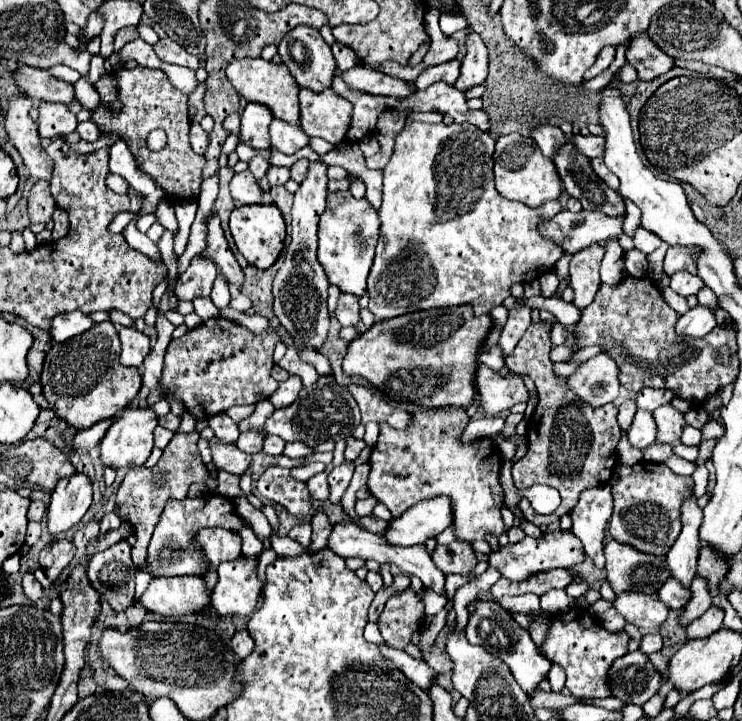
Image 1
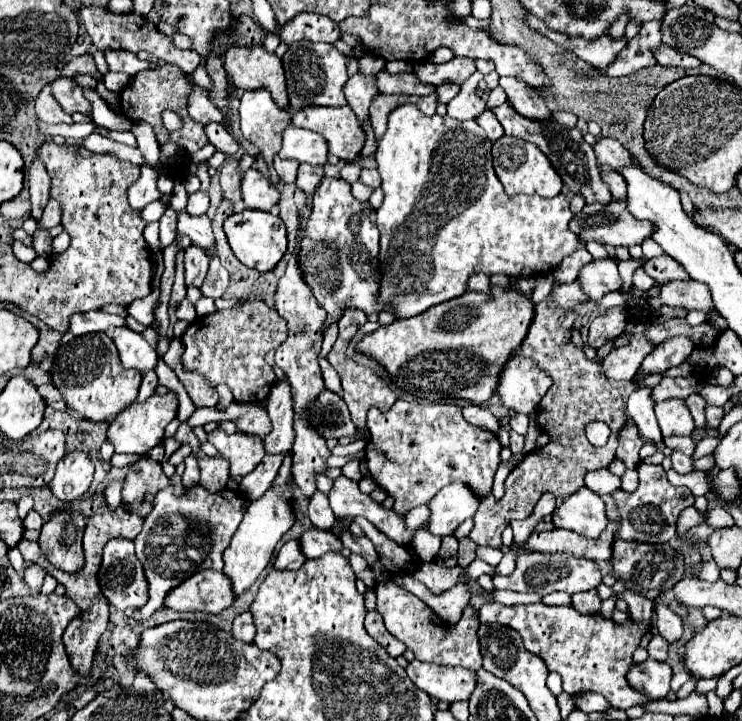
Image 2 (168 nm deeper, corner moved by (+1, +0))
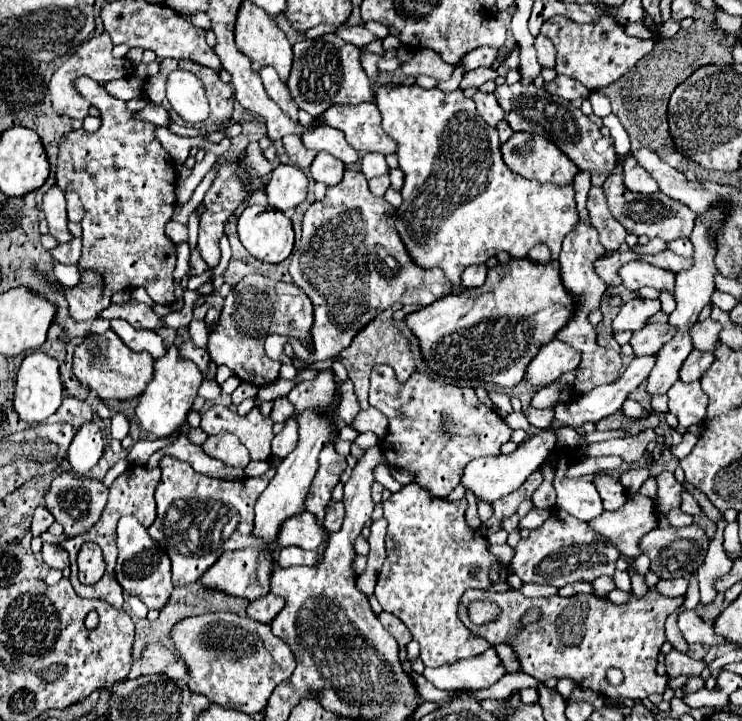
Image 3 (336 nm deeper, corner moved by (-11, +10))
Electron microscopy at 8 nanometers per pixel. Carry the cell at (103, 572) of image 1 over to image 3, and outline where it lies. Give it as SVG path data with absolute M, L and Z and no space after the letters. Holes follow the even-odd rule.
M128 515L118 521L118 563L116 563L116 579L128 595L138 597L148 609L162 609L172 593L170 581L170 559L160 547L148 537L146 529L136 521L136 517Z

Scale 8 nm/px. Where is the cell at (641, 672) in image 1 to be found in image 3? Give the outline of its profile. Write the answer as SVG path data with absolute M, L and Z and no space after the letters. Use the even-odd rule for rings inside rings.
M670 651L666 655L664 663L666 663L666 675L670 679L680 677L680 675L684 675L684 677L698 677L708 667L707 663L694 661L686 653L680 653L680 651Z

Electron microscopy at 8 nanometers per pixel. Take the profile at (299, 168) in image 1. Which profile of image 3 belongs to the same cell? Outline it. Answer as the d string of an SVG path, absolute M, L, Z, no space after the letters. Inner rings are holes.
M318 153L310 165L310 173L314 181L322 181L324 185L336 185L342 179L344 163L328 153Z

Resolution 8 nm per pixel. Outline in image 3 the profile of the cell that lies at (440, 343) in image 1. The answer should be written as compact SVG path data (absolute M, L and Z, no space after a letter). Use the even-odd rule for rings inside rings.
M528 257L512 259L488 271L482 287L462 289L406 315L406 325L420 343L430 371L450 381L484 381L514 387L522 381L526 365L538 349L568 323L574 301L566 293L558 263L532 263Z

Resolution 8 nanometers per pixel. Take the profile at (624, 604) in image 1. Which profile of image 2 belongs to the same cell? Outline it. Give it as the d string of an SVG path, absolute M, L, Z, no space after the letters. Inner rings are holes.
M656 601L656 629L658 633L668 641L668 643L676 643L682 637L682 619L672 613L668 607L662 605L662 601Z

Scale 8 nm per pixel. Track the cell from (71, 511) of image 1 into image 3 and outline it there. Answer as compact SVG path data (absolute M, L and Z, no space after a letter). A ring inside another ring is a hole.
M96 423L82 425L68 449L68 461L78 477L84 477L100 461L104 453L104 435Z

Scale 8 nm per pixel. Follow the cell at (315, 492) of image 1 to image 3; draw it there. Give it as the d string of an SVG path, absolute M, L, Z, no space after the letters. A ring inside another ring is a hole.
M330 501L330 505L326 505L326 517L324 517L324 525L330 533L338 531L344 519L344 503L342 501Z

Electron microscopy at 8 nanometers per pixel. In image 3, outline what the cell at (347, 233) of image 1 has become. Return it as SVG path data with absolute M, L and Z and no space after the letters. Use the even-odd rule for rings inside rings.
M346 169L344 179L328 187L326 197L322 201L314 201L310 209L304 213L302 221L302 239L298 249L290 255L290 275L294 283L312 299L314 303L314 325L312 325L312 341L316 353L312 357L302 357L310 361L322 361L336 357L342 349L346 349L352 337L382 309L388 309L392 303L402 305L420 305L426 307L446 295L452 293L452 283L444 277L440 269L420 269L408 257L404 243L396 233L396 209L370 193L368 181L362 171Z

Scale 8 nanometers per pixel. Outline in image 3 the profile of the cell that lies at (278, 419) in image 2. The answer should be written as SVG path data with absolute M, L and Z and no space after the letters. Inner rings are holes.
M290 417L290 419L284 423L284 429L272 439L272 455L284 459L284 457L296 447L296 441L298 441L296 419Z

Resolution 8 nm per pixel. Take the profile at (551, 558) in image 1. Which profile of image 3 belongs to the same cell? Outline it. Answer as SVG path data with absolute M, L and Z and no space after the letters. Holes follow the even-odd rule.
M634 493L616 511L604 511L600 517L592 519L588 525L600 533L606 541L614 543L626 557L638 557L638 541L644 533L656 527L656 509L650 497Z

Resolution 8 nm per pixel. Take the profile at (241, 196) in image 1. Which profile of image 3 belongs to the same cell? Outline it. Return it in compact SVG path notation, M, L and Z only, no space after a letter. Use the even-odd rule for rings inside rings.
M278 165L270 173L270 181L264 187L268 205L278 211L288 211L306 199L308 179L294 165Z

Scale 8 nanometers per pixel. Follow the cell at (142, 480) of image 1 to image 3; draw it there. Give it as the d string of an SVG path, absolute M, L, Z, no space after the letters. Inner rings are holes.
M230 433L209 436L201 447L207 455L222 461L226 467L246 467L250 463L248 449L236 439L236 435Z

